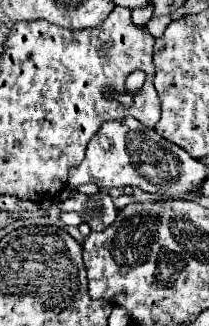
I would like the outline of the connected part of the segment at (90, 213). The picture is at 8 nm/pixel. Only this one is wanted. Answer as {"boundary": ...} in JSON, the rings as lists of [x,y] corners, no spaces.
{"boundary":[[[106,191],[96,195],[82,195],[76,193],[72,199],[58,205],[60,211],[76,211],[84,217],[84,221],[92,227],[92,231],[102,231],[104,227],[112,225],[118,211],[112,203],[112,197]]]}

